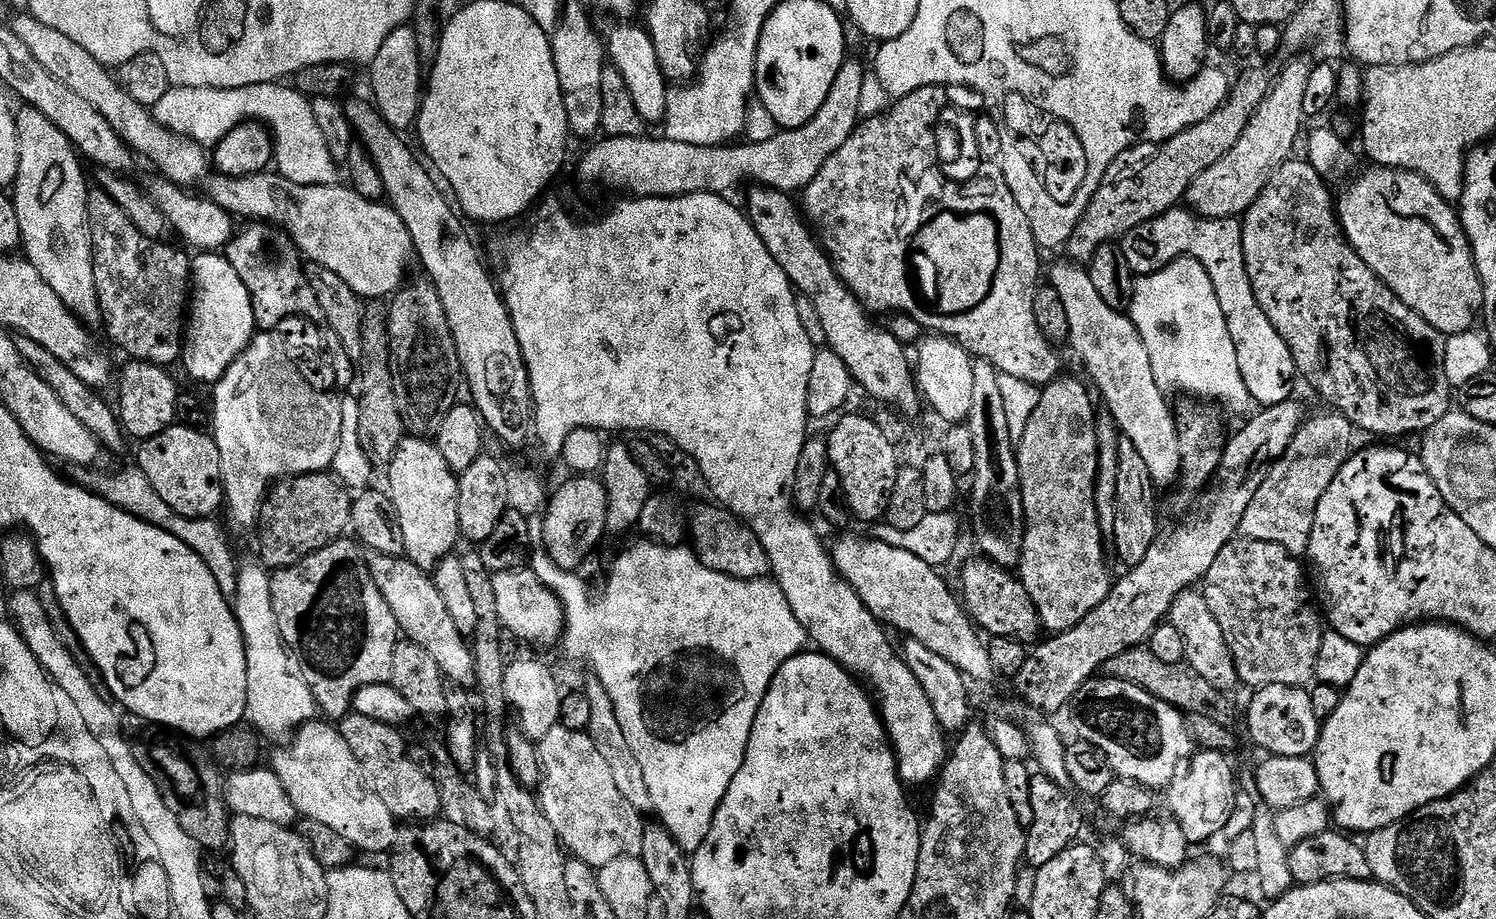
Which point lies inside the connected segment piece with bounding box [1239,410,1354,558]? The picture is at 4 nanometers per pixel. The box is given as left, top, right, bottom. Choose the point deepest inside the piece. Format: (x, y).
(1283, 511)

